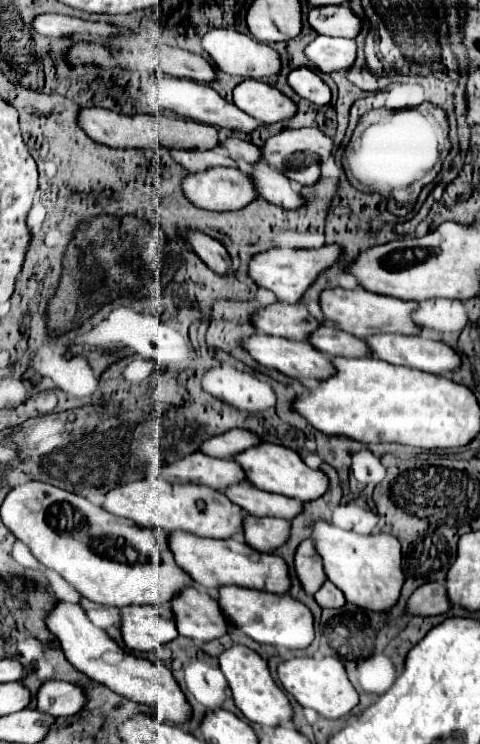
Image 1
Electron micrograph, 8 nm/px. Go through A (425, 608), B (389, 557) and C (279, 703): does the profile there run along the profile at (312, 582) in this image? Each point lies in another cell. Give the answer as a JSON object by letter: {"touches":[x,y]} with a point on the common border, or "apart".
{"A":"apart","B":{"touches":[319,556]},"C":"apart"}

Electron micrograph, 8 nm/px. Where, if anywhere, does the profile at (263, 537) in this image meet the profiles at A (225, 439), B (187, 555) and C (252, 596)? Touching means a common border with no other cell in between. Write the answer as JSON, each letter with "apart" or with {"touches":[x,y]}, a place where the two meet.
{"A":"apart","B":{"touches":[253,547]},"C":"apart"}

